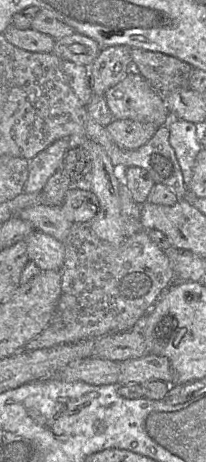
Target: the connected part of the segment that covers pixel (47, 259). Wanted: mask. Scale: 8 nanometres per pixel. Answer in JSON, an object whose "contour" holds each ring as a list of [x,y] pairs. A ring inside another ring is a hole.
{"contour":[[[34,230],[25,238],[29,260],[41,271],[61,270],[64,262],[64,244],[50,235]]]}

